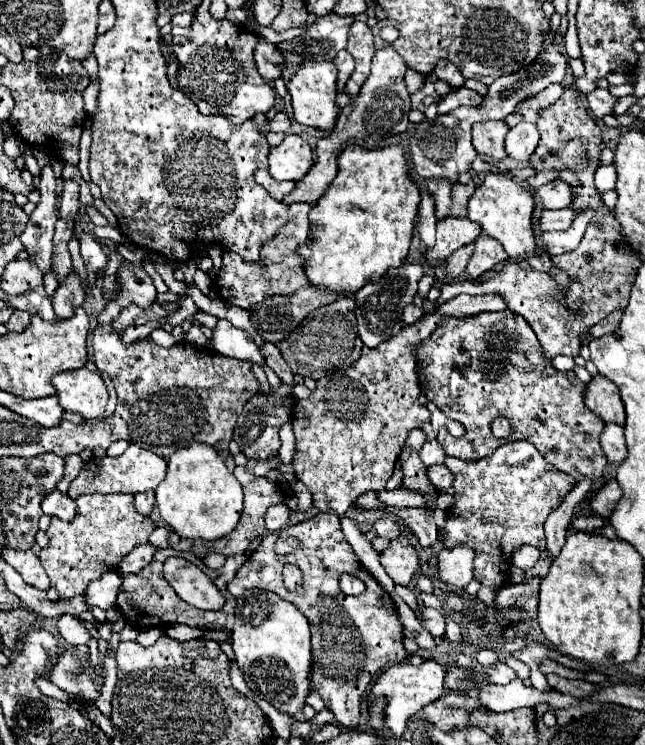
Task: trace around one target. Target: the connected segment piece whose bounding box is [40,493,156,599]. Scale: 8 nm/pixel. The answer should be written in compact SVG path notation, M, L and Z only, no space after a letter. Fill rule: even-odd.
M80 495L80 507L72 521L66 523L60 519L52 519L50 529L46 531L50 537L50 545L42 549L40 561L50 577L50 585L62 599L70 599L72 595L84 595L90 581L98 579L106 569L120 563L120 559L134 547L146 543L154 529L156 525L152 523L152 519L140 515L134 509L132 495Z

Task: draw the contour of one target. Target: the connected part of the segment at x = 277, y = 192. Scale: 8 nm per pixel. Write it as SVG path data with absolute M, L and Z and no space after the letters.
M258 169L258 171L254 173L254 179L256 179L276 201L282 201L284 195L288 195L288 193L296 187L294 181L276 181L276 179L270 177L268 171L262 171L262 169Z

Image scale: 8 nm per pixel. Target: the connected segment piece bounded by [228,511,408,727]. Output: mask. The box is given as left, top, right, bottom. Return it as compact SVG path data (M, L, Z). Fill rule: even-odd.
M318 513L312 519L306 519L298 525L280 529L274 535L266 535L256 551L250 553L246 563L238 569L236 577L228 583L228 591L234 597L240 597L244 589L268 589L298 607L310 621L312 627L312 681L314 693L320 693L326 701L326 707L334 713L336 721L344 727L356 727L360 719L360 701L368 685L384 669L406 661L402 623L398 619L396 605L392 597L374 581L374 577L362 567L350 543L346 541L338 515ZM276 535L298 535L300 547L290 555L274 555ZM286 563L294 563L304 577L304 583L298 591L284 587L282 569ZM350 573L366 583L366 589L360 595L344 595L338 579L340 575Z

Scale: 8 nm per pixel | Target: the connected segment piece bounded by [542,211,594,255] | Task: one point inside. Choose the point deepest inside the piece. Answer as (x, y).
(563, 241)

